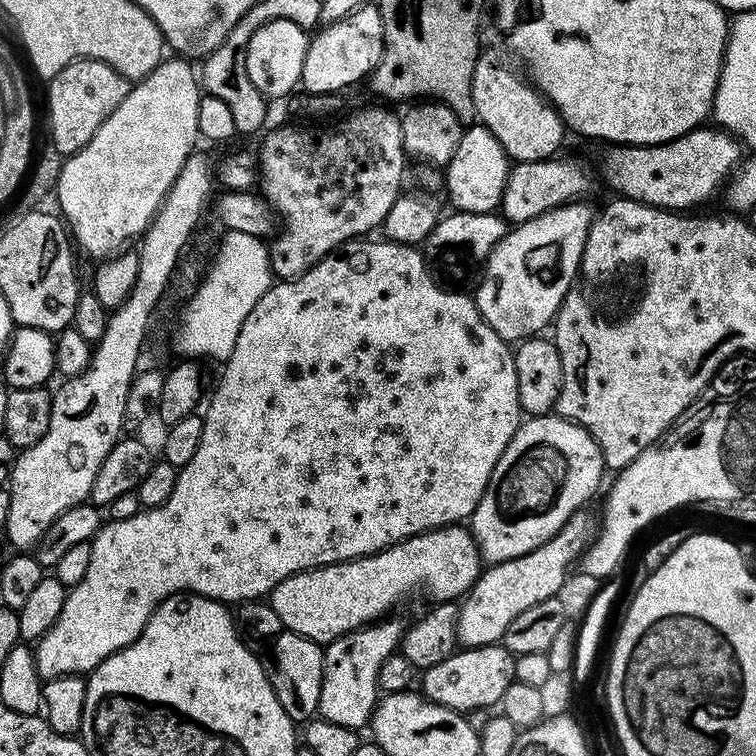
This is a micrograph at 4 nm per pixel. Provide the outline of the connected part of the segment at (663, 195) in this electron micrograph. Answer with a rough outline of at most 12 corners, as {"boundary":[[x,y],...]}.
{"boundary":[[719,126],[609,147],[617,197],[695,209],[727,185],[741,141]]}

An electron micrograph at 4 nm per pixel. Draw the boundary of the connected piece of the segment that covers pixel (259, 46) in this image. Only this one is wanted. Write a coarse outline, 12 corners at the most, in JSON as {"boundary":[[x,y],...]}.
{"boundary":[[266,21],[244,48],[244,69],[261,97],[297,91],[309,33]]}

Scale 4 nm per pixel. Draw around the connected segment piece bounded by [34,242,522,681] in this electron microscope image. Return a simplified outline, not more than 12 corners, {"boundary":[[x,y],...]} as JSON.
{"boundary":[[410,244],[246,314],[174,494],[108,520],[45,681],[467,521],[509,341]]}

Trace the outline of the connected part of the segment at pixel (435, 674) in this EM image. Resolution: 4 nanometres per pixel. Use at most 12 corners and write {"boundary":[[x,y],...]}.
{"boundary":[[500,642],[423,669],[422,692],[467,714],[499,705],[516,679]]}

